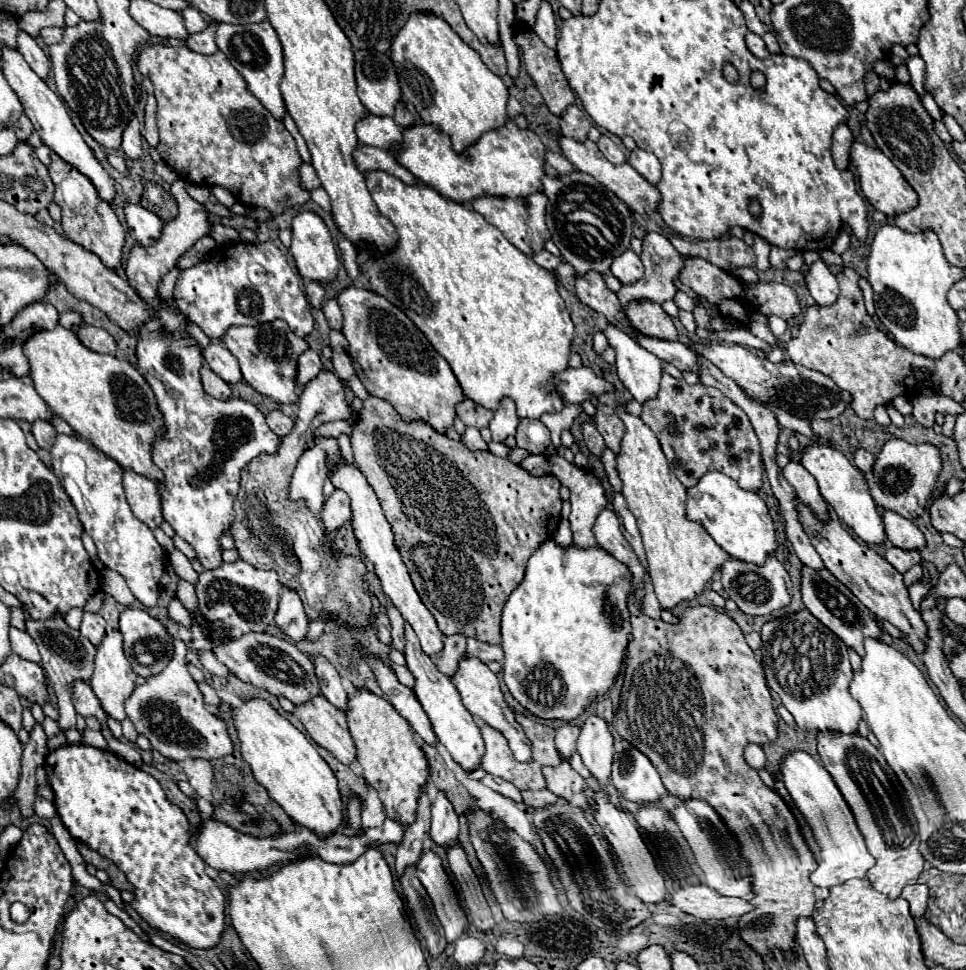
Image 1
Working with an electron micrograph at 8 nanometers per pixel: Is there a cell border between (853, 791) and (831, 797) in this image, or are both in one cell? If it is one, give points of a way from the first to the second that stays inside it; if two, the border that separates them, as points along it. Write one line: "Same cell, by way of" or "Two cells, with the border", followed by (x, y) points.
Two cells, with the border (820, 760), (826, 771), (832, 776), (836, 787), (844, 796), (846, 803), (850, 806), (856, 820), (856, 825), (864, 836), (866, 845)

